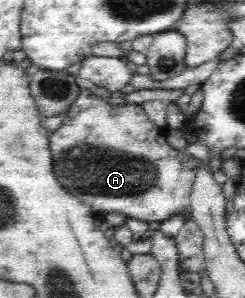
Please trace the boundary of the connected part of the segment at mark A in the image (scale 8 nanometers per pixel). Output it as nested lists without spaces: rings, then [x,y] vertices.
[[[81,89],[76,101],[67,111],[61,126],[50,137],[50,150],[56,177],[74,197],[84,201],[91,210],[101,213],[122,213],[127,218],[140,221],[164,221],[174,213],[188,210],[191,188],[198,158],[173,149],[168,141],[168,128],[152,124],[142,105],[134,103],[115,105]]]

